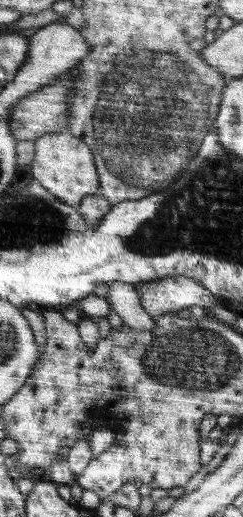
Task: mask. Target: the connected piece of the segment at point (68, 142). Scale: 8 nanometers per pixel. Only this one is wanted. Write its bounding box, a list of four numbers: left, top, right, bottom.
[30,132,100,209]

